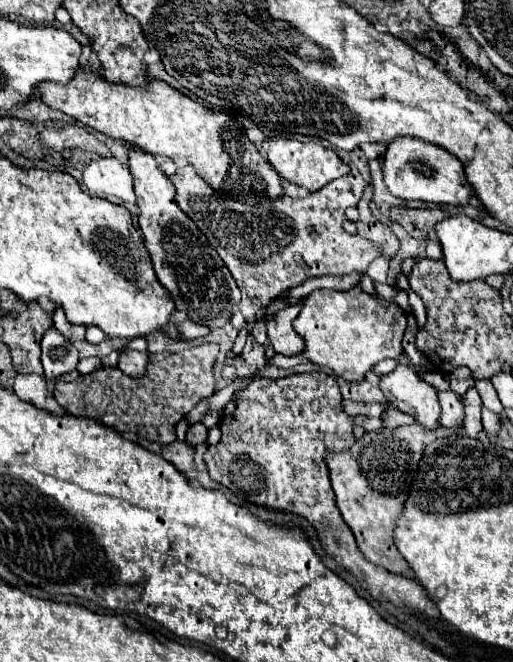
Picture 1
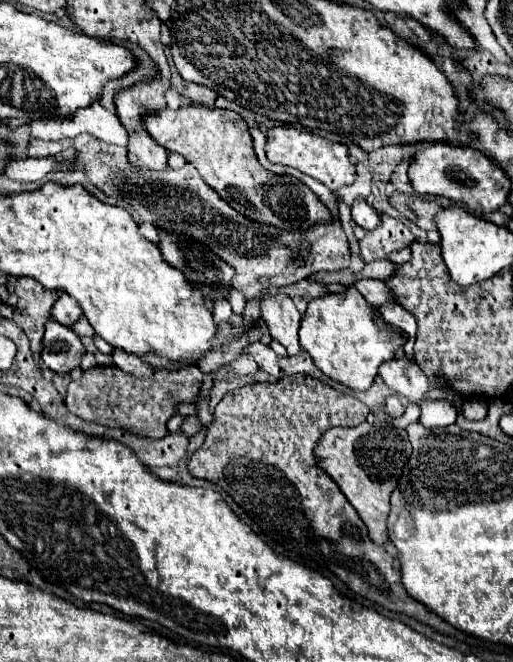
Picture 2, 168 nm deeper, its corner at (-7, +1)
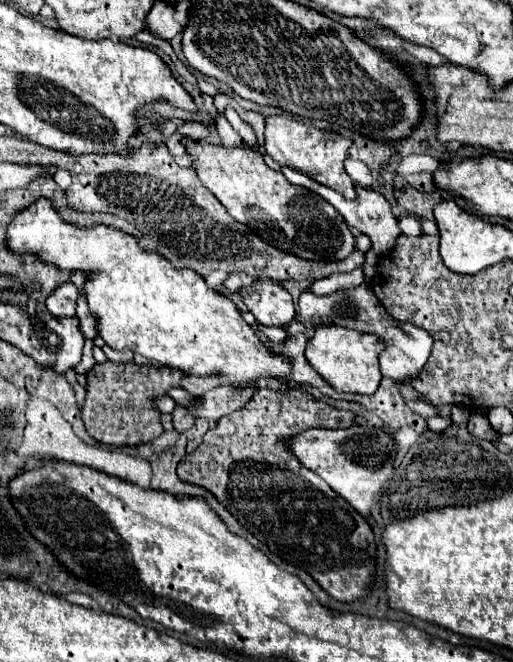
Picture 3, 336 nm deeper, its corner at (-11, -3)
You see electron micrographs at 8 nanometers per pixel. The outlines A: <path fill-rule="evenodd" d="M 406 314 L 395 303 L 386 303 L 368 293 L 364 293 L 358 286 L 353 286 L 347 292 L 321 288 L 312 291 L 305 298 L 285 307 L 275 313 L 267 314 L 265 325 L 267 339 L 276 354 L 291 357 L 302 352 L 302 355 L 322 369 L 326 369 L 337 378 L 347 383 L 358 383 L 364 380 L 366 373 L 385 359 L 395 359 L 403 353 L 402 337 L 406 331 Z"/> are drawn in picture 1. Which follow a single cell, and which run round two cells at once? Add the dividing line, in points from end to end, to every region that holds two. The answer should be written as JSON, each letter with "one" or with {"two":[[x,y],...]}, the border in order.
{"A":{"two":[[302,299],[300,310],[292,322],[292,327],[303,341],[304,346],[301,351]]}}

